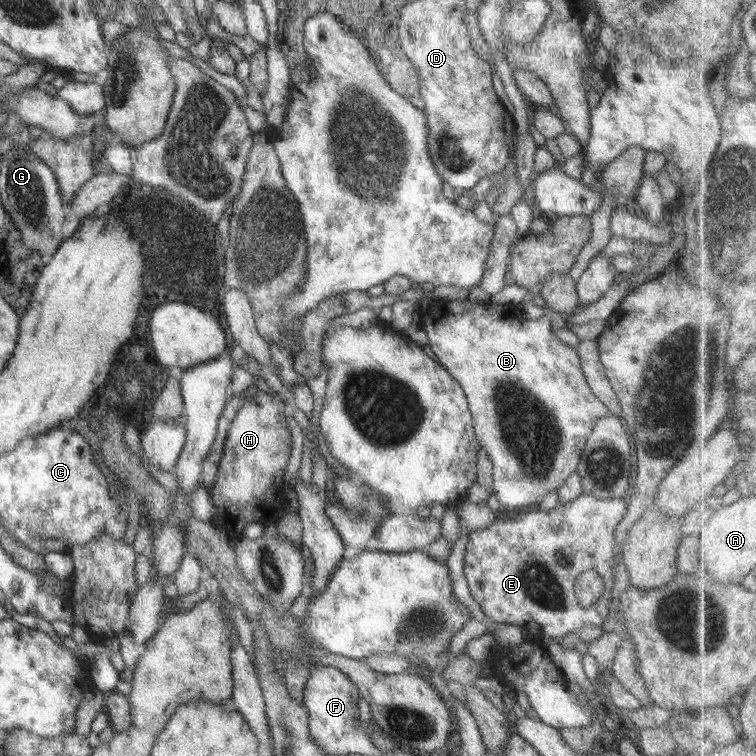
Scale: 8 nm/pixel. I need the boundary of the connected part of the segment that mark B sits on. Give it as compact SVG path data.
M468 298L461 299L437 299L434 300L420 312L420 326L424 329L428 336L428 346L432 348L432 352L436 354L438 362L444 369L453 376L460 384L465 393L467 402L469 403L469 412L473 417L475 436L479 446L486 451L490 462L493 466L493 485L492 495L494 495L503 507L503 515L512 515L518 511L525 511L535 508L546 495L552 491L557 491L566 479L577 470L578 463L587 439L590 437L592 429L596 426L596 422L606 416L611 416L610 410L591 392L586 383L584 374L580 369L580 356L573 347L562 343L554 334L550 317L543 315L536 320L528 320L523 316L520 305L498 304L492 302L471 302Z

